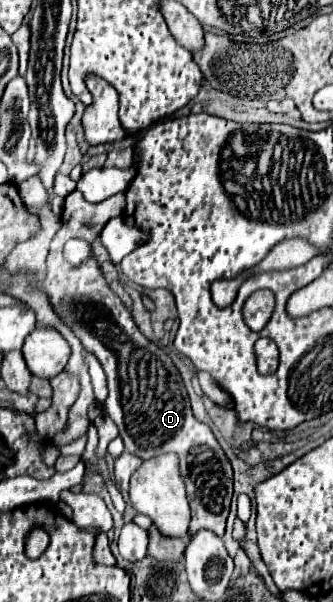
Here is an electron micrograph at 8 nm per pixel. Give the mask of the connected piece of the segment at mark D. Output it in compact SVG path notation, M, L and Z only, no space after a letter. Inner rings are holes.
M79 190L71 192L65 198L63 220L67 222L63 222L61 230L51 242L45 286L55 312L75 332L85 350L97 356L107 374L109 398L105 402L105 408L117 424L125 448L143 460L149 460L161 452L179 454L183 480L187 484L187 496L191 504L189 530L197 532L201 528L207 528L213 530L217 536L223 536L233 496L233 470L211 428L193 416L179 370L163 348L159 348L155 342L151 342L139 332L129 308L105 282L105 276L95 256L83 260L79 268L71 266L63 258L63 246L67 240L81 238L87 244L93 244L93 240L99 238L99 230L103 230L105 222L123 214L123 206L125 194L115 194L113 198L103 200L101 204L89 204L79 194ZM141 390L143 414L137 410Z

